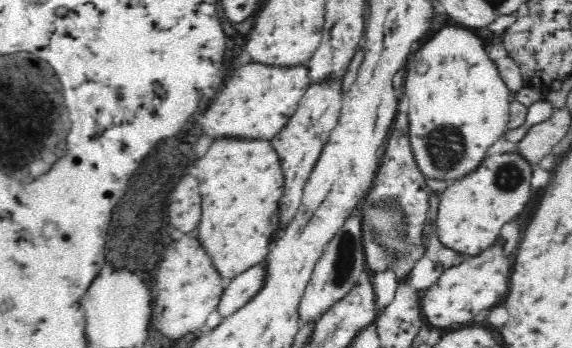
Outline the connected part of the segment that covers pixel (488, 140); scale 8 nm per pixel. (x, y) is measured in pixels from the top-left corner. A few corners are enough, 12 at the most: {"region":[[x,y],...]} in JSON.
{"region":[[482,35],[408,59],[411,153],[454,181],[504,137],[513,98]]}

